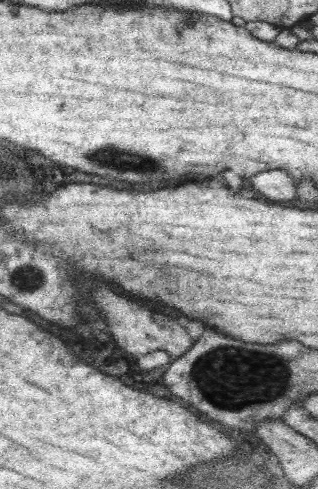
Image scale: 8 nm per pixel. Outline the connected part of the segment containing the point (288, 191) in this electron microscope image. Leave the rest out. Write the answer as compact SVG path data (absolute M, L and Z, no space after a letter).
M285 169L261 171L249 178L255 191L259 191L270 201L285 203L297 197L297 180Z

